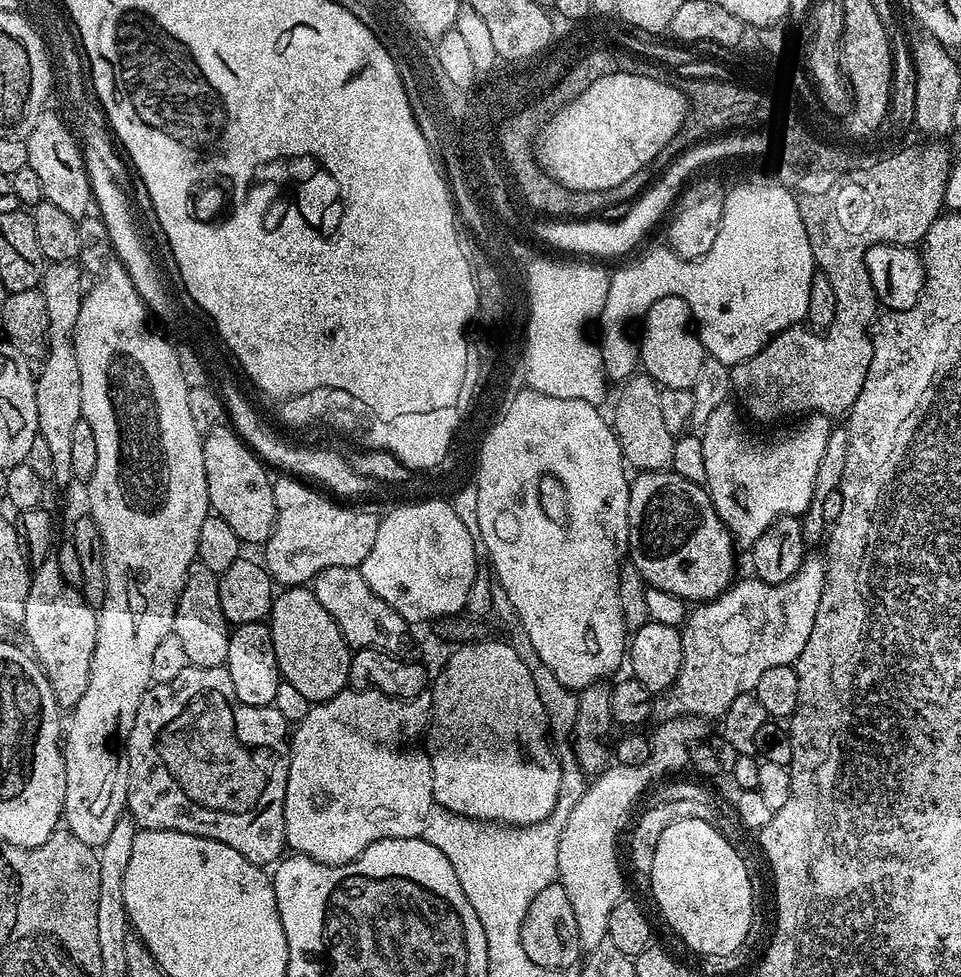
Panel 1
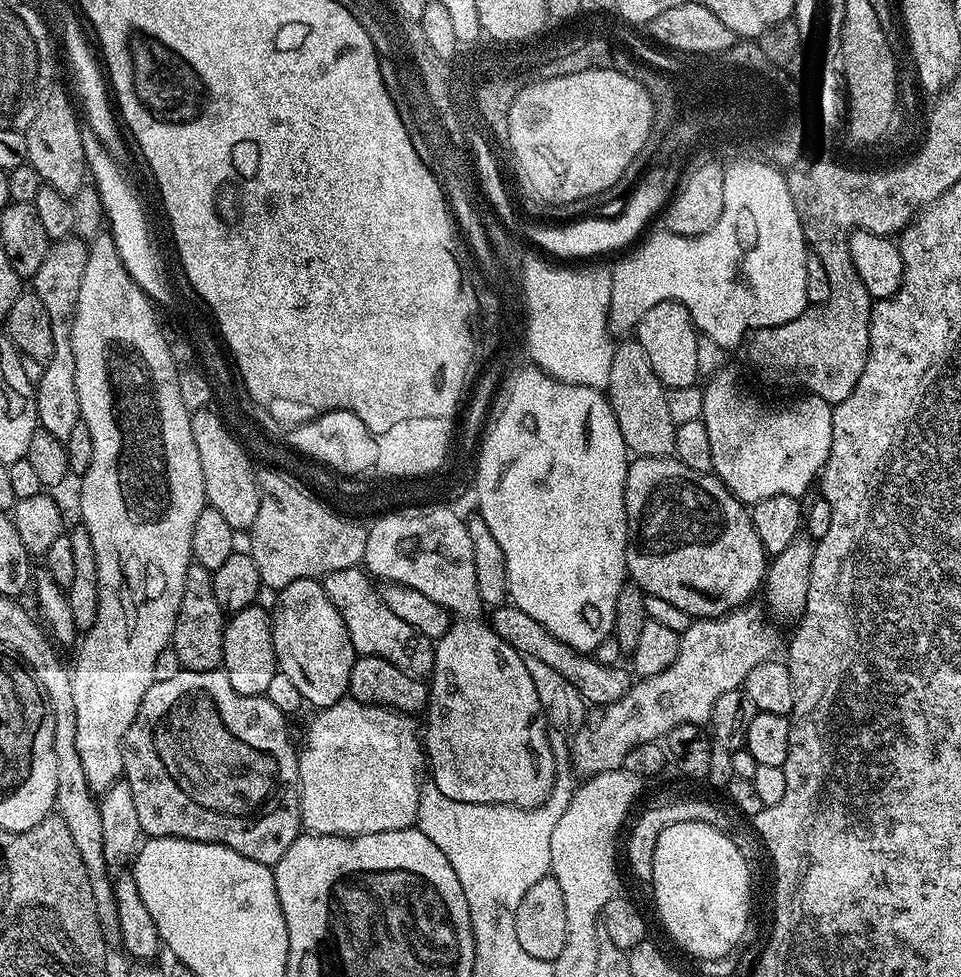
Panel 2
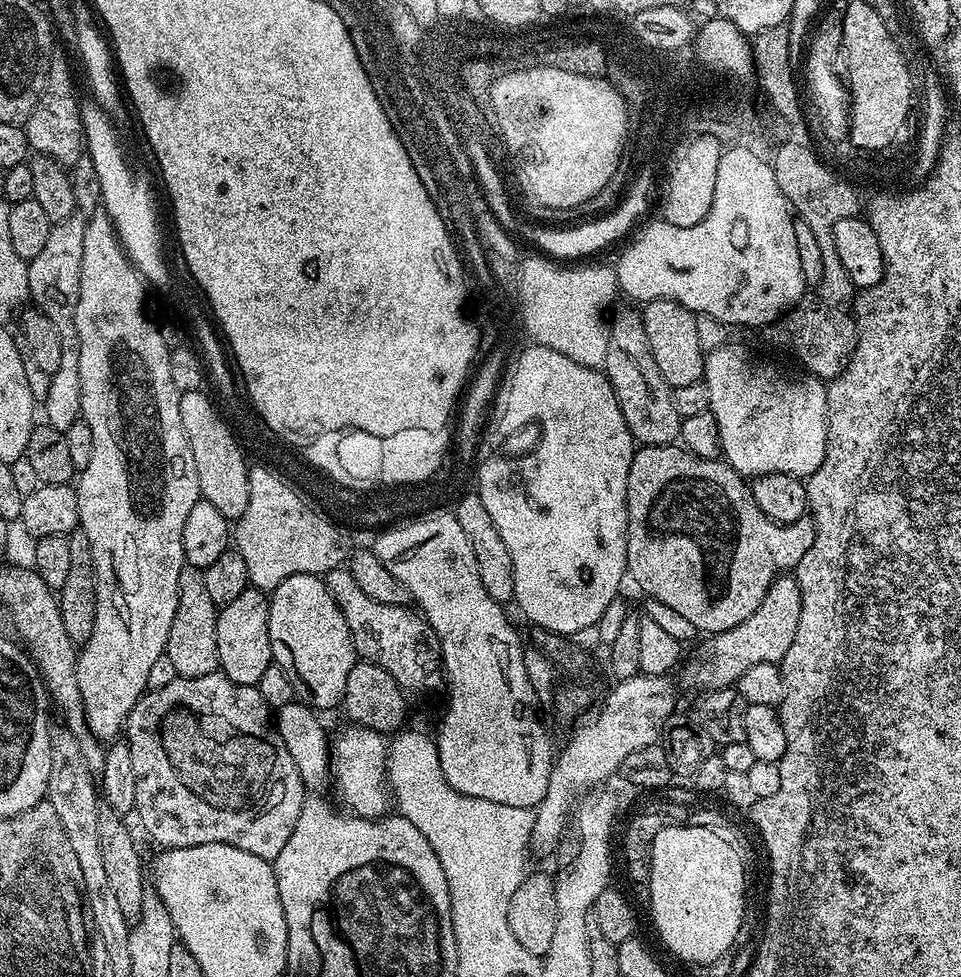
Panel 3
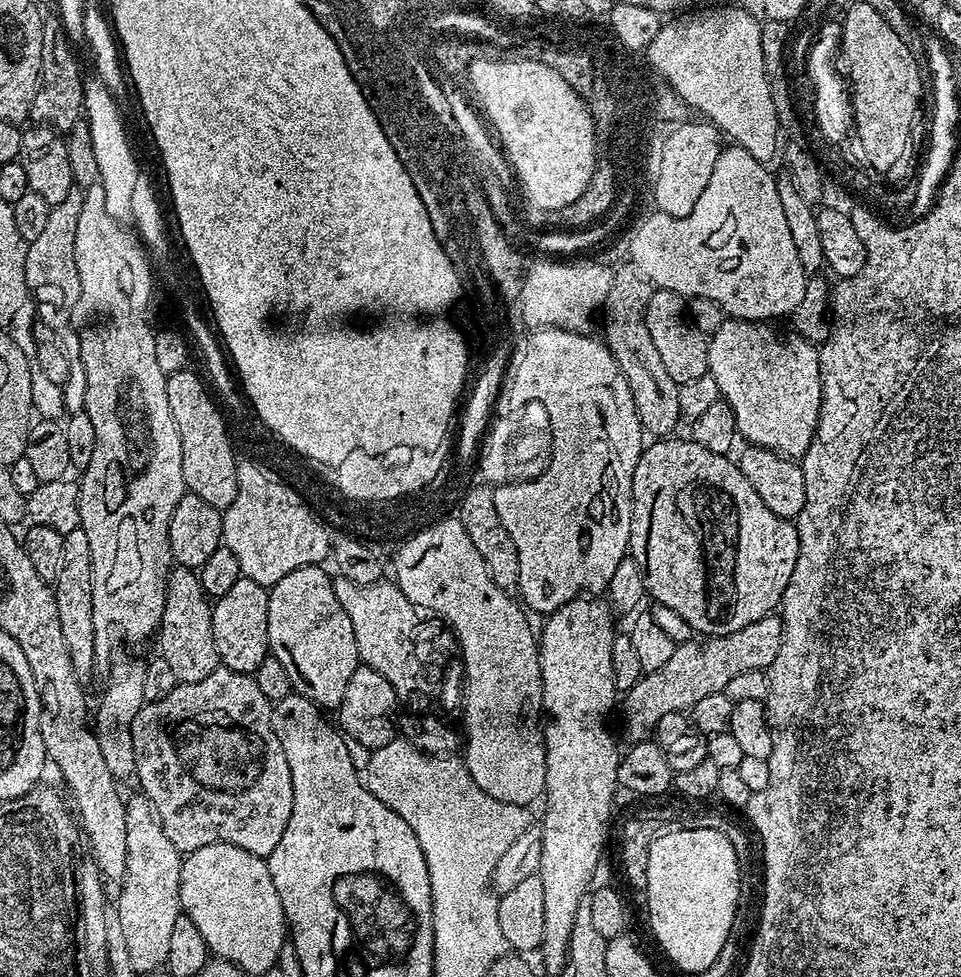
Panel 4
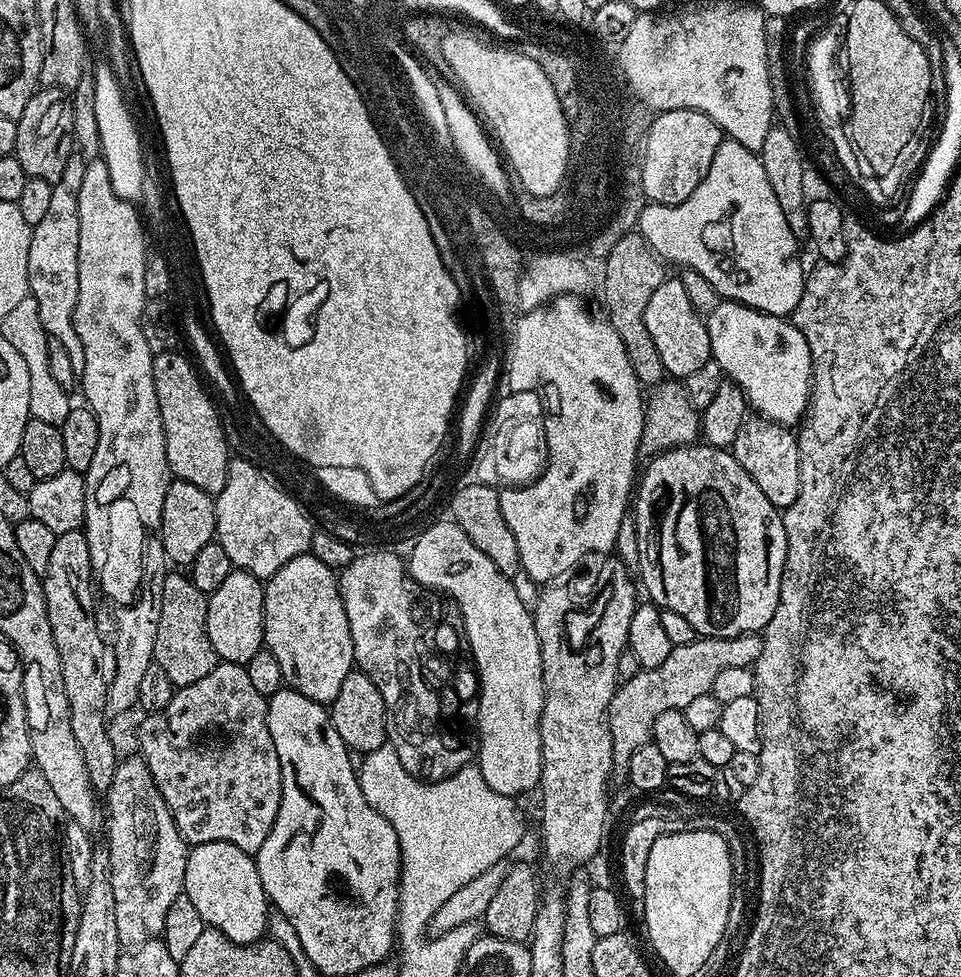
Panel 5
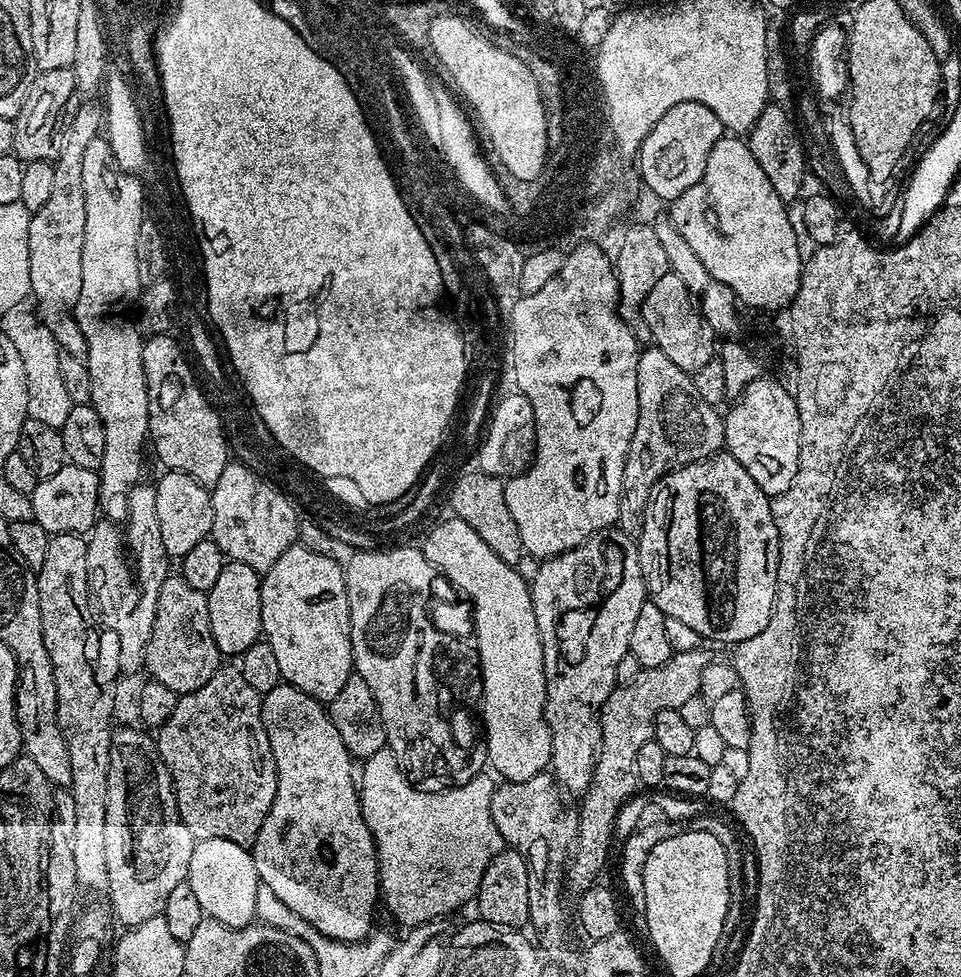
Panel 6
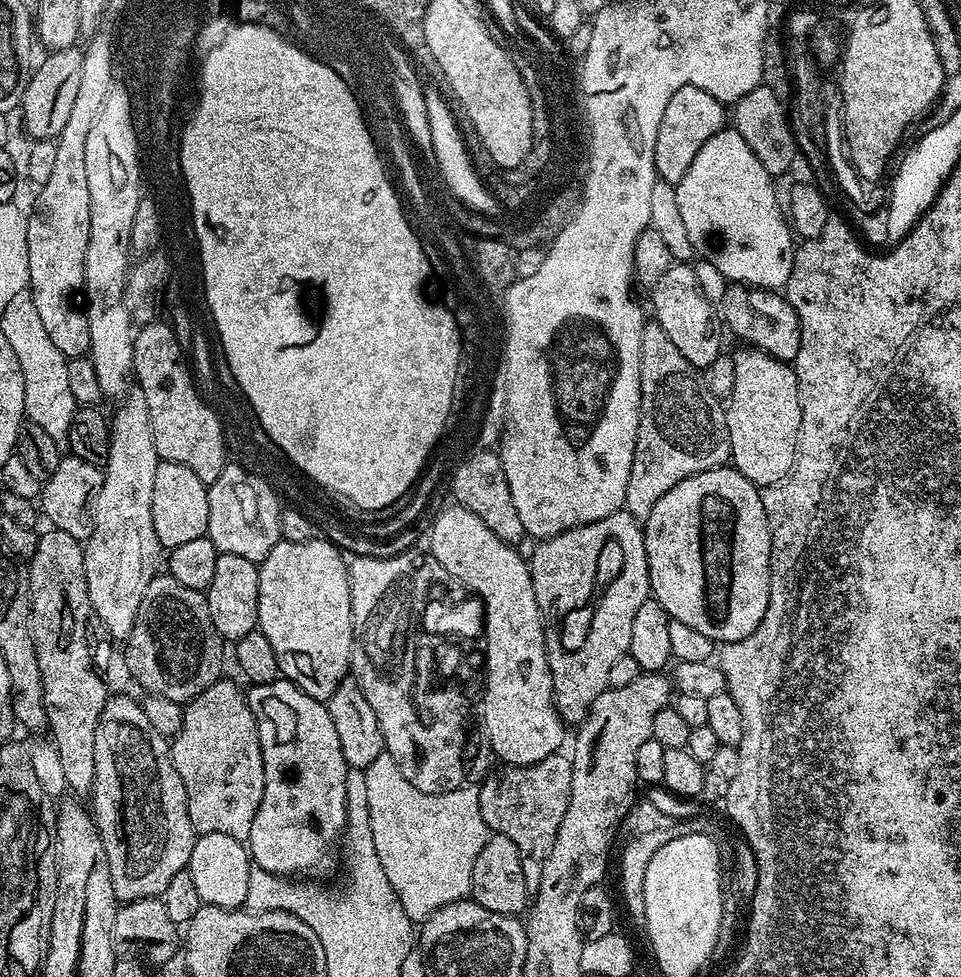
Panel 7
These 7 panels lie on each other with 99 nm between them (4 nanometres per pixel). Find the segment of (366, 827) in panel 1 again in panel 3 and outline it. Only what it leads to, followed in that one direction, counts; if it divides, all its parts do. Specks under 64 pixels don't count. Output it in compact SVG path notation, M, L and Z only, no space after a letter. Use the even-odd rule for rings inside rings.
M347 726L348 728L344 728L341 730L340 733L337 734L337 736L334 736L334 739L331 741L330 744L330 776L331 779L334 781L334 788L336 784L336 792L338 795L340 795L340 800L345 809L349 813L358 815L358 816L367 816L369 818L379 818L385 813L389 811L390 808L390 789L388 787L388 745L389 741L385 739L381 733L377 732L375 728L365 728L363 726Z

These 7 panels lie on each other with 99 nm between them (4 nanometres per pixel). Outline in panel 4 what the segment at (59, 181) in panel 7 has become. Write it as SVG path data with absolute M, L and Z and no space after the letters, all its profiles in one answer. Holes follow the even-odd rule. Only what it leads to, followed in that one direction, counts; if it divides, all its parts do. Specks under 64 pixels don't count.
M73 186L70 194L62 198L62 202L51 205L50 218L46 222L46 227L42 229L42 235L27 241L25 262L25 282L29 297L36 306L37 317L46 326L55 330L66 354L66 362L70 362L70 374L66 382L60 385L64 410L68 414L82 412L86 406L86 370L82 366L80 335L74 327L74 313L80 293L78 262L74 262L74 234L82 211L83 197L83 191Z

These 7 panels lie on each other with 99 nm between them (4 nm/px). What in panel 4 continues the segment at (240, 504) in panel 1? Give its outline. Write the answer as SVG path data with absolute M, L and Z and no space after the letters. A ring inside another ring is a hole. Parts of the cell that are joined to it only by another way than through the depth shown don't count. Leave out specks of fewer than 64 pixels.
M183 368L177 372L167 373L166 398L170 401L170 414L174 414L174 426L178 426L178 438L182 444L182 478L185 489L191 495L202 498L202 502L207 502L209 506L214 506L221 510L230 506L234 502L234 494L238 494L238 474L236 465L238 463L237 449L225 424L224 413L218 407L209 385L199 380L192 373L192 370Z

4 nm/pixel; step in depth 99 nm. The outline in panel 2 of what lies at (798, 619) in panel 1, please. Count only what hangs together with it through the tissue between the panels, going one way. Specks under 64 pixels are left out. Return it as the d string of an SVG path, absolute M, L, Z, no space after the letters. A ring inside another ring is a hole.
M749 602L726 615L693 619L691 626L680 635L678 656L670 667L658 675L641 677L635 681L626 695L601 711L603 714L598 720L589 721L575 731L570 740L573 769L587 778L623 767L626 756L636 746L655 743L679 725L705 725L711 719L718 698L732 689L740 688L750 670L777 653L780 636L768 624L762 612L763 607L759 606L756 602Z

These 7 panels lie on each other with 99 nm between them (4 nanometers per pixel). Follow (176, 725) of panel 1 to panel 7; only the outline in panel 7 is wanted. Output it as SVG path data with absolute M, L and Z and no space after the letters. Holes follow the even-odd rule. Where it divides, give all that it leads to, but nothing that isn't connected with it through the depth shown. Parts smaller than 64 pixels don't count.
M221 678L206 686L202 694L198 694L184 705L182 730L178 730L178 734L171 737L170 751L174 770L178 770L182 786L186 786L186 806L192 829L201 836L230 834L230 838L247 841L250 826L254 826L254 814L258 814L258 806L262 802L264 767L262 746L258 742L258 730L245 689L240 689L234 681L227 678Z

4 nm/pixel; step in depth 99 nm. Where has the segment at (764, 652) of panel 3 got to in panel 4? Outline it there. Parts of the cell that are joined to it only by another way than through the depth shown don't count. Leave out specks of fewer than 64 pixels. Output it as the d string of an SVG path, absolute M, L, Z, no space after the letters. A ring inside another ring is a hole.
M769 614L758 622L751 623L750 626L744 626L742 630L734 631L733 634L706 636L703 639L693 638L687 640L685 644L678 644L674 654L670 654L670 658L659 670L645 672L633 688L623 693L624 736L628 739L627 743L629 745L640 744L643 740L649 739L653 735L656 724L662 718L666 718L666 714L671 712L687 713L702 698L724 691L724 688L735 675L744 674L751 670L767 671L781 648L781 634L782 625L780 618L777 615Z

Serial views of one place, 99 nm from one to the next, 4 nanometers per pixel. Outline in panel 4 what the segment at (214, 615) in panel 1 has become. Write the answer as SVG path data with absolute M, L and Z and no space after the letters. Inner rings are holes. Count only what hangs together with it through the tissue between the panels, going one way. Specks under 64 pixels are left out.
M173 567L168 573L168 582L164 585L164 609L158 629L162 657L170 670L174 670L177 681L181 684L202 682L220 664L214 646L212 629L212 604L210 597L202 590L199 575L191 568Z

